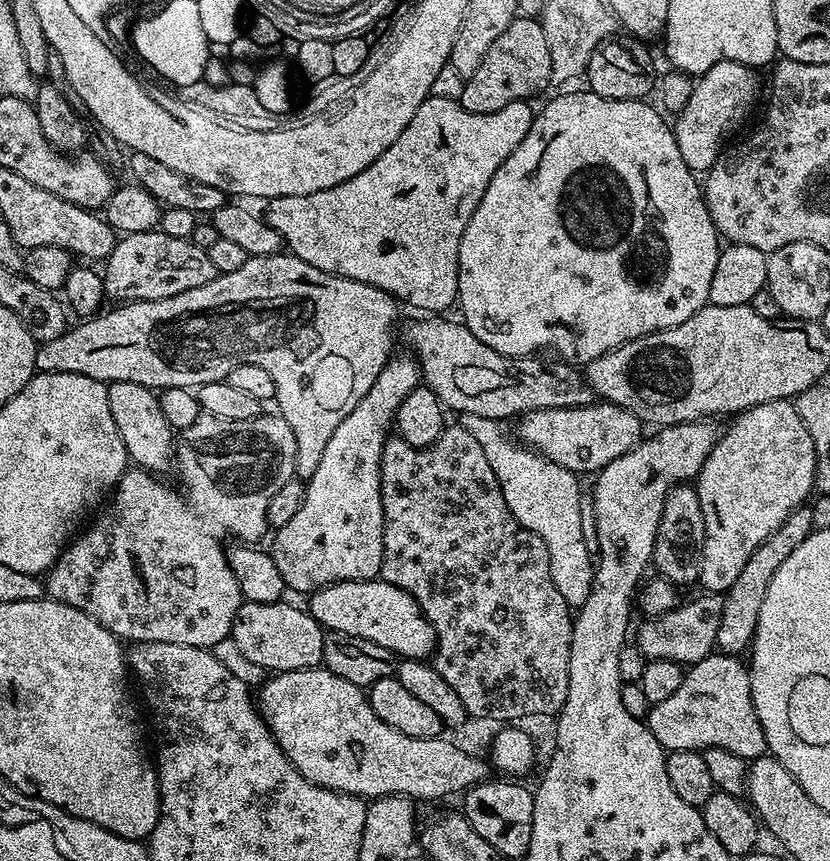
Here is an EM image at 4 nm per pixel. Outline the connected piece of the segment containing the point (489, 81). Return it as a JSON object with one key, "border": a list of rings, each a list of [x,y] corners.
{"border":[[[518,18],[486,50],[477,72],[463,81],[464,89],[458,93],[458,99],[463,108],[474,114],[494,114],[494,110],[502,110],[502,106],[510,106],[515,100],[531,101],[551,80],[550,46],[546,46],[539,19]]]}

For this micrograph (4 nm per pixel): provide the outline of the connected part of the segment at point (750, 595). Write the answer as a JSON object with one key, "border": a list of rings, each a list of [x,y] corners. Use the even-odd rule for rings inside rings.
{"border":[[[808,506],[795,508],[783,526],[773,536],[766,538],[766,542],[762,542],[762,546],[758,546],[754,554],[750,554],[750,562],[742,566],[742,574],[738,574],[735,582],[728,587],[723,597],[724,605],[715,645],[721,653],[740,656],[749,651],[751,642],[756,637],[758,614],[762,614],[762,602],[766,602],[766,590],[770,590],[770,582],[778,566],[782,566],[782,562],[786,562],[786,558],[790,558],[790,554],[794,554],[794,550],[802,546],[802,542],[806,542],[806,538],[814,530],[810,509]]]}

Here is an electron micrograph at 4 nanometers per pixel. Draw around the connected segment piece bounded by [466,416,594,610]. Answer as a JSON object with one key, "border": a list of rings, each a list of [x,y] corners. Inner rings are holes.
{"border":[[[469,416],[466,427],[478,442],[482,442],[482,450],[486,450],[494,478],[498,478],[498,486],[502,486],[502,498],[506,498],[506,506],[510,506],[514,518],[523,528],[538,534],[538,538],[546,542],[546,550],[550,554],[550,578],[554,578],[558,594],[562,594],[573,609],[579,610],[592,593],[594,571],[594,552],[589,537],[588,540],[584,537],[586,508],[580,505],[581,477],[558,466],[519,439],[511,440],[505,425],[499,420]]]}

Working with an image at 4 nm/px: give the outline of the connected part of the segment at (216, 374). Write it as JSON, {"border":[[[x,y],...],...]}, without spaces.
{"border":[[[281,254],[279,256],[249,256],[246,262],[242,262],[239,270],[230,270],[230,274],[219,274],[212,282],[198,286],[197,289],[186,290],[185,293],[176,294],[174,297],[154,301],[134,300],[112,307],[114,308],[110,309],[111,307],[109,307],[91,318],[81,319],[77,328],[75,326],[69,327],[64,335],[41,343],[36,350],[37,369],[42,372],[86,374],[86,378],[103,380],[107,385],[114,382],[138,382],[138,386],[163,390],[166,388],[195,389],[201,384],[209,384],[215,380],[227,380],[230,370],[234,370],[234,366],[239,364],[262,366],[262,370],[268,371],[270,378],[274,378],[275,407],[280,407],[277,408],[279,415],[283,416],[290,426],[290,431],[294,433],[296,476],[306,482],[314,474],[314,470],[318,470],[318,462],[322,462],[322,454],[326,451],[326,446],[330,443],[330,437],[334,435],[334,430],[338,430],[342,418],[346,418],[346,414],[350,414],[350,410],[354,410],[354,406],[358,406],[358,402],[362,402],[366,390],[370,390],[370,386],[374,386],[374,378],[378,378],[378,374],[382,374],[382,370],[393,355],[392,331],[396,328],[398,301],[388,292],[378,290],[366,282],[354,282],[350,278],[335,276],[329,272],[318,270],[318,266],[310,266],[310,262],[302,262],[302,258],[291,254]]]}

